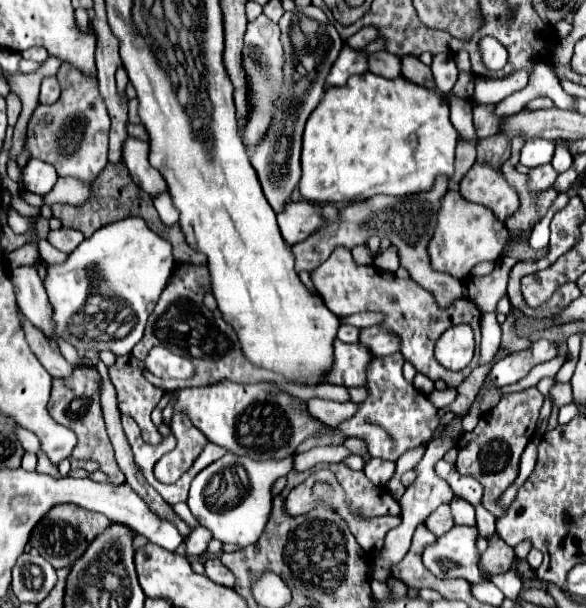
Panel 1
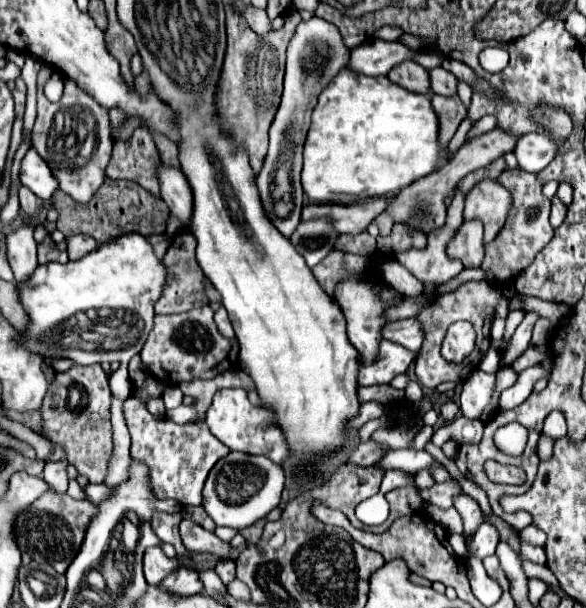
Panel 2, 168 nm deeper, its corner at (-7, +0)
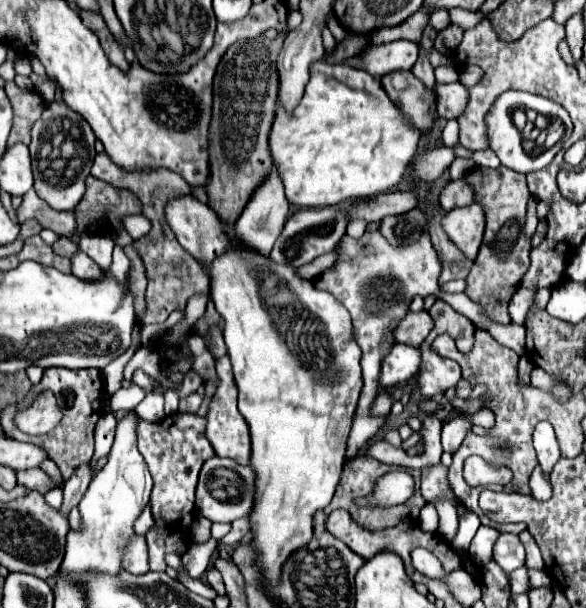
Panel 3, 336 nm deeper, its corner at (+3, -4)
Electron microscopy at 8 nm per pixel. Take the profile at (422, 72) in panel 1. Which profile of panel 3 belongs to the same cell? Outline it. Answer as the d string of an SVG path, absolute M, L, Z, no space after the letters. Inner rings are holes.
M460 82L454 84L436 84L436 110L442 118L458 118L466 104L468 104L468 92Z

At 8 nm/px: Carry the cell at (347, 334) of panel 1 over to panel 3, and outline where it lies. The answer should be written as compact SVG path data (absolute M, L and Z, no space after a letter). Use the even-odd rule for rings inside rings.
M366 232L360 240L350 236L342 238L342 254L338 256L336 264L320 274L314 280L314 286L320 290L330 292L352 316L352 330L354 340L362 348L362 394L358 402L358 410L354 416L352 432L348 438L348 458L354 458L360 448L378 432L378 428L386 422L382 416L370 416L370 406L376 398L378 390L378 374L380 362L388 354L392 342L390 332L408 312L408 306L414 296L428 296L438 294L438 278L442 274L442 258L438 256L430 236L424 232L418 242L410 246L390 246L384 236L376 232Z

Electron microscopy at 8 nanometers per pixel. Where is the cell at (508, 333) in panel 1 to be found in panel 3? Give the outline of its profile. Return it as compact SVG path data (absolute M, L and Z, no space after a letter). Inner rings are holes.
M476 166L466 174L468 182L472 182L476 200L484 204L486 212L486 232L484 240L478 252L478 258L474 260L474 266L466 278L466 296L478 304L484 306L484 310L500 324L510 324L508 316L508 302L512 294L518 290L522 276L526 274L530 266L530 250L532 242L526 236L524 224L526 224L526 204L530 198L530 192L526 188L526 176L518 174L514 170L508 170L506 166L500 166L496 170L488 170L482 166Z

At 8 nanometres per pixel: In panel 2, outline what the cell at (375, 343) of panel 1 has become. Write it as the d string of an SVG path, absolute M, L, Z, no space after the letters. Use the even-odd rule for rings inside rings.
M404 318L396 322L388 322L382 330L382 336L386 340L394 340L396 344L402 344L404 348L418 352L424 340L424 332L418 318Z

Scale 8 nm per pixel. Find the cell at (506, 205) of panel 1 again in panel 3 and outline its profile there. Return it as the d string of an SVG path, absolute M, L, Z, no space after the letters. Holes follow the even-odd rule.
M472 202L472 206L450 210L442 220L442 228L452 238L452 242L470 260L474 260L480 250L484 228L486 228L484 206L480 202Z

